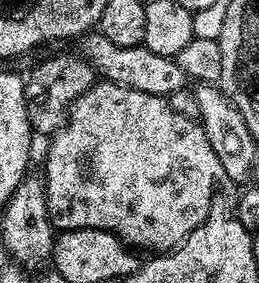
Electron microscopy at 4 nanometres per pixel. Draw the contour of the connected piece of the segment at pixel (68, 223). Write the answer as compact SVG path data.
M93 83L92 88L86 90L86 94L82 94L73 102L71 110L68 111L66 127L63 129L62 134L57 135L51 141L51 144L52 149L49 150L48 157L44 160L42 179L46 202L48 203L48 213L53 225L60 230L100 228L104 232L114 233L117 238L123 240L125 244L133 249L149 248L149 253L152 254L167 253L169 250L178 248L184 243L185 238L208 217L210 206L218 196L216 183L225 179L222 162L218 162L218 154L214 154L214 146L210 146L206 134L197 121L190 118L182 118L182 114L175 112L163 96L142 94L138 90L127 88L121 84Z

